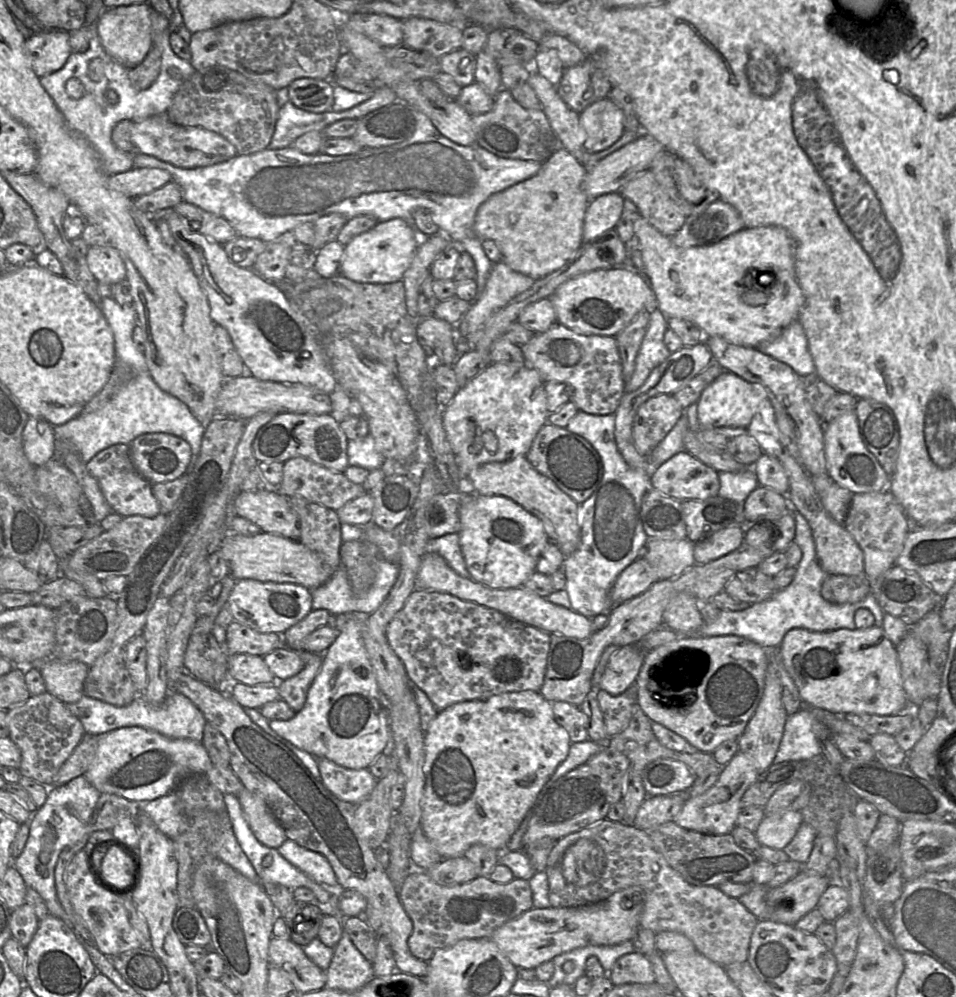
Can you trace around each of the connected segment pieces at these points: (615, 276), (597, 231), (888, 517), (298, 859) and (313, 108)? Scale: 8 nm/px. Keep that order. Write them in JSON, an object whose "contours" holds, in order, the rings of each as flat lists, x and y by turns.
{"contours":[[[629,266,590,271,561,284,548,298,559,323,585,335,615,336,642,310,657,308,647,279]],[[608,193,589,202,583,225,584,243,616,227,623,214,624,200,620,193]],[[885,490,854,494,843,525,863,552,863,573,872,591,873,582,896,565,913,524,892,493]],[[289,839,277,850,287,861,317,883,339,886,332,866,322,854,308,850]],[[296,79,287,87,289,101,307,112,328,112,333,105,333,86,332,80]]]}

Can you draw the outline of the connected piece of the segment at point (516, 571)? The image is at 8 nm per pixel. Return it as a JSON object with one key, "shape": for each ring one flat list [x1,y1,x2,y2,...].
{"shape":[[468,493,469,499,459,507,459,544,470,578,492,589,522,587,536,571,539,555,549,538,542,522,511,499,499,495]]}

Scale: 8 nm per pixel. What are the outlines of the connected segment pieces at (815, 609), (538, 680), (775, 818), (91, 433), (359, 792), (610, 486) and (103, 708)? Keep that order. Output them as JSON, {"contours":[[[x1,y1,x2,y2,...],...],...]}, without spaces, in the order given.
{"contours":[[[794,510,795,538,794,542,802,551,802,558,796,567,796,574,792,583,777,591,771,598,751,604,742,611,720,611,717,619,712,623,704,623,698,634,679,637,711,637,735,635,750,640,764,649,779,647,785,634,794,628,803,628,813,632,834,631,838,629,855,629,854,615,858,609,868,609,874,615,874,625,882,627,886,636,896,646,910,631,910,628,899,618,885,613,870,592,862,600,855,603,834,604,821,596,821,587,829,575,820,566,815,549,815,542,808,521]],[[415,589,388,624,386,638,402,661,411,684,420,688,441,711,455,703,485,700,506,692,539,692,544,682,551,634,448,593]],[[800,811,765,814,754,834,761,846,783,850,792,841,802,822]],[[112,297,101,298,101,304,101,310,114,335,116,359,132,368,133,377,99,410,80,414,63,425,54,426,55,458,60,459,61,448,73,448,87,464,99,452,115,444,130,445,142,434,167,433,182,438,190,445,191,459,185,474,191,473,200,452,204,425,182,401,163,391,151,377,144,353,136,349,132,340,136,326,133,305,120,305]],[[316,758,324,786,338,799,358,805,374,790,378,780,368,768,348,769,327,758]],[[578,410,566,429,585,438,600,455,603,474,592,495,579,505,578,524,581,540,578,548,564,558,565,590,553,591,547,601,572,609,590,619,609,614,609,590,619,574,642,556,649,539,640,518,642,498,651,489,649,472,630,467,620,454,615,442,615,415,596,415]],[[172,690,161,705,150,704,142,695,136,697,127,706,115,706,84,695,78,702,66,704,66,707,80,720,85,734,92,735,101,735,122,727,139,726,169,738,202,742,207,723,203,713,189,698]]]}

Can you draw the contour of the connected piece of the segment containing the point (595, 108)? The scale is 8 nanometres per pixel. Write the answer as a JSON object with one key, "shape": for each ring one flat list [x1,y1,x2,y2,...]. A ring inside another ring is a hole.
{"shape":[[609,98,598,100,579,114,585,131,585,150,597,153,616,143,625,131,624,113]]}

